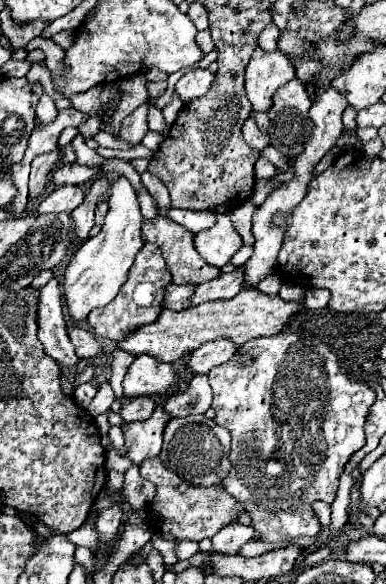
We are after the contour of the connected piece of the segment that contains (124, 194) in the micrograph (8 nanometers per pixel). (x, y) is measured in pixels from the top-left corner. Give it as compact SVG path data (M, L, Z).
M124 176L112 182L108 202L110 202L110 210L102 230L94 238L88 238L72 256L70 264L66 266L64 298L66 298L68 316L72 322L86 320L94 308L106 306L116 298L120 286L126 282L128 270L134 264L138 250L144 246L140 238L142 214L138 208L136 192Z

